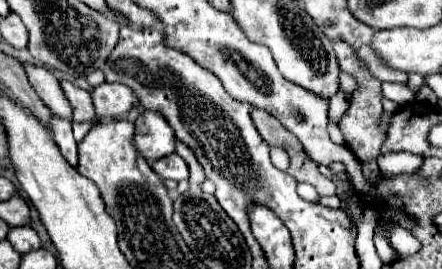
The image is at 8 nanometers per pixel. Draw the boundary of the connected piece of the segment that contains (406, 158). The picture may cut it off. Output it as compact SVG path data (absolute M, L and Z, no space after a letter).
M389 152L381 154L377 164L379 170L385 170L387 174L413 174L423 162L423 156L411 154L411 152Z

